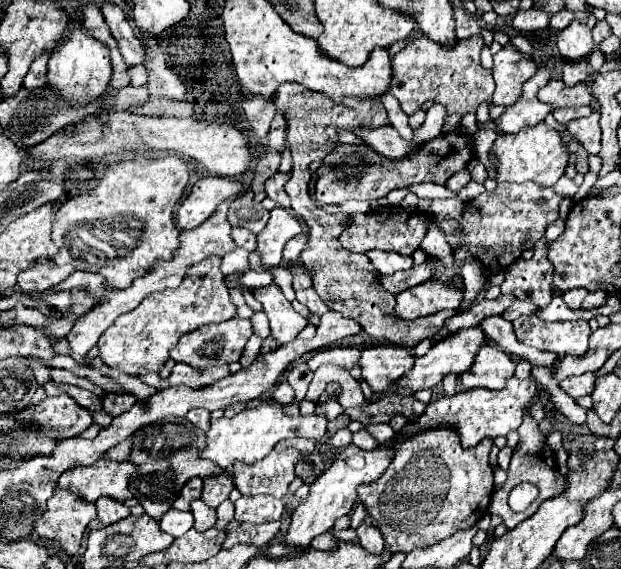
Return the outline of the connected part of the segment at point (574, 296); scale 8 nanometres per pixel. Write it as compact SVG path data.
M573 289L573 291L565 291L563 293L563 301L569 305L569 309L579 309L583 297L587 295L585 289Z

